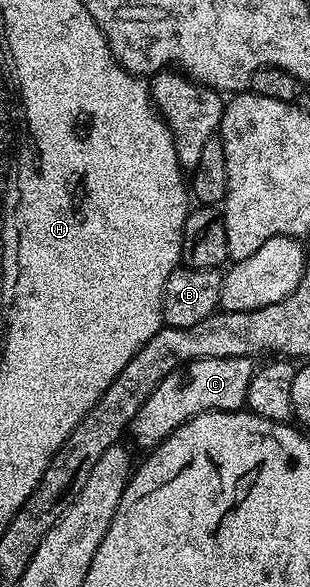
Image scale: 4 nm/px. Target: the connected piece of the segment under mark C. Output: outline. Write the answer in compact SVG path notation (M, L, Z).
M206 358L189 362L185 368L169 372L169 376L165 376L165 380L161 380L161 384L153 388L153 396L145 400L145 404L131 421L130 437L135 437L139 446L154 448L193 416L210 410L244 409L249 380L257 369L256 363L253 363L251 358Z

